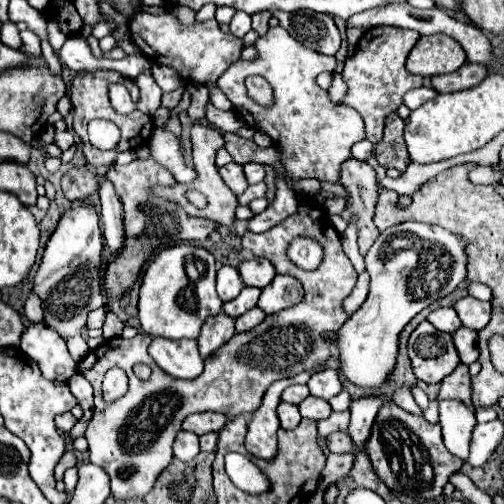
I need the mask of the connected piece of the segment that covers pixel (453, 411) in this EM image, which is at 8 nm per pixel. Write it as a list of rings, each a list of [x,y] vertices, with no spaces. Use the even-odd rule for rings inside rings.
[[[441,400],[439,402],[439,424],[443,428],[443,442],[447,450],[461,460],[469,456],[471,432],[477,424],[475,412],[471,406],[459,400]]]

